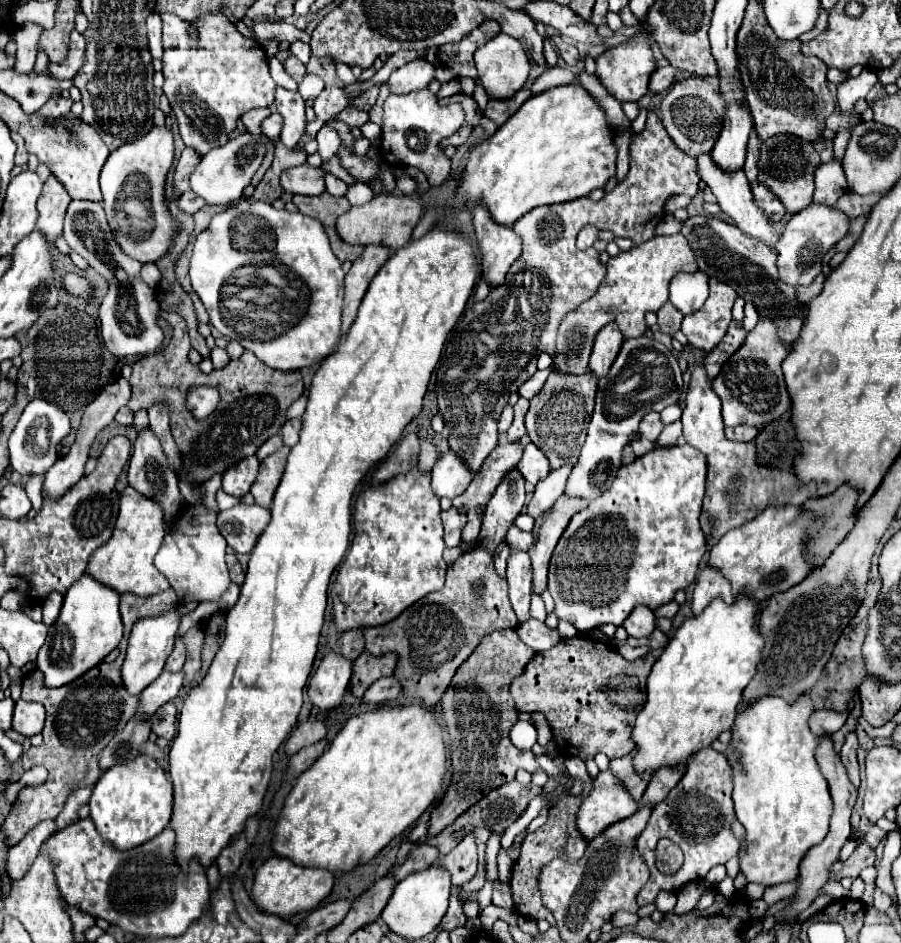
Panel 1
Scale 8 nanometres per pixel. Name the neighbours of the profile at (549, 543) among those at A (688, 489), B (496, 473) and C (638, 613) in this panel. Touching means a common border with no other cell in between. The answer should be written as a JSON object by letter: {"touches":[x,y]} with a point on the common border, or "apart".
{"A":{"touches":[557,543]},"B":"apart","C":"apart"}

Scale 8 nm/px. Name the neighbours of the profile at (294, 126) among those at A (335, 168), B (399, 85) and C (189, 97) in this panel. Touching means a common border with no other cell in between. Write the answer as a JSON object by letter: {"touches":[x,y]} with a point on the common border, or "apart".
{"A":"apart","B":"apart","C":{"touches":[274,95]}}

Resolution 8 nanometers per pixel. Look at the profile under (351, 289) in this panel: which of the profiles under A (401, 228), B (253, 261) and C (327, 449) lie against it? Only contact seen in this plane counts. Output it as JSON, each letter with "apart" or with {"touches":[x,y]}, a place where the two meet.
{"A":{"touches":[379,245]},"B":{"touches":[342,306]},"C":{"touches":[365,294]}}

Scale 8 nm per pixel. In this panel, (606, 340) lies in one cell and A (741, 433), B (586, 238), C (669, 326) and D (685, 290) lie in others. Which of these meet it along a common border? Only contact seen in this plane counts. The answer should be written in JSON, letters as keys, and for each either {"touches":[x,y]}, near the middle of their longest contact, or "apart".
{"A":"apart","B":"apart","C":"apart","D":"apart"}

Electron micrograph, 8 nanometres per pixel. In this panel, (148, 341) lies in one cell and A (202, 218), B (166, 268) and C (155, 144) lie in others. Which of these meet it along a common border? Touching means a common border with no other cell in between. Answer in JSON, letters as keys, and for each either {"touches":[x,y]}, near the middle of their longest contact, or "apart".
{"A":"apart","B":{"touches":[157,300]},"C":{"touches":[115,237]}}

